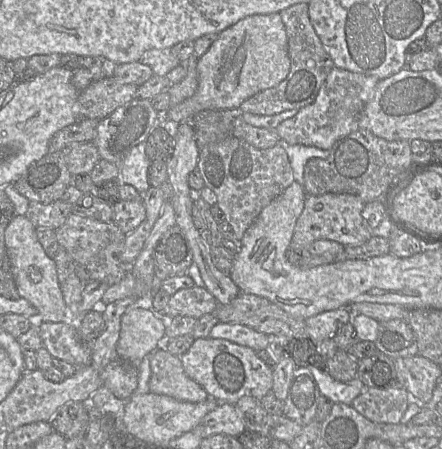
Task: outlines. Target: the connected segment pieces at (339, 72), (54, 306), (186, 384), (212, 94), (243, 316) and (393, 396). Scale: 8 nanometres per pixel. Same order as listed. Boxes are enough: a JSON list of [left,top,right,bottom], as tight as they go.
[[275,66,379,150],[5,215,71,322],[149,346,208,402],[162,13,289,137],[214,293,308,339],[351,387,409,424]]

